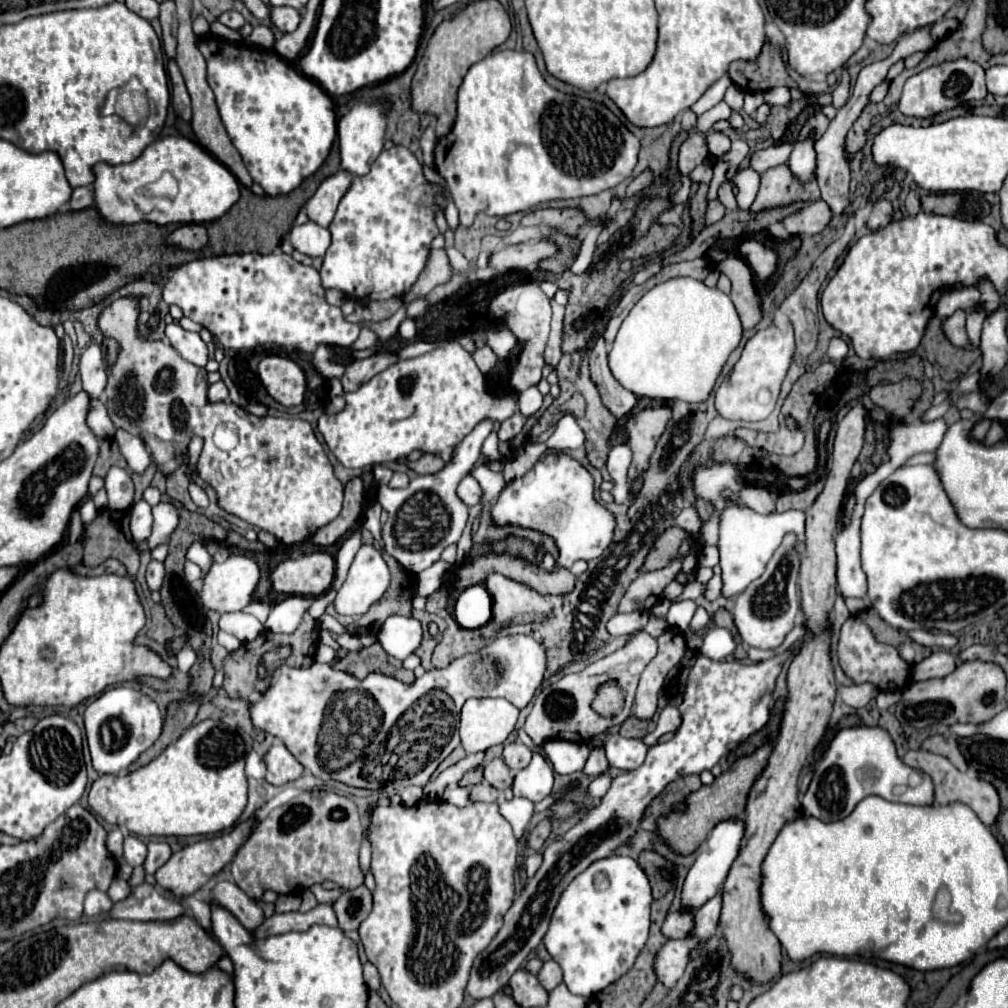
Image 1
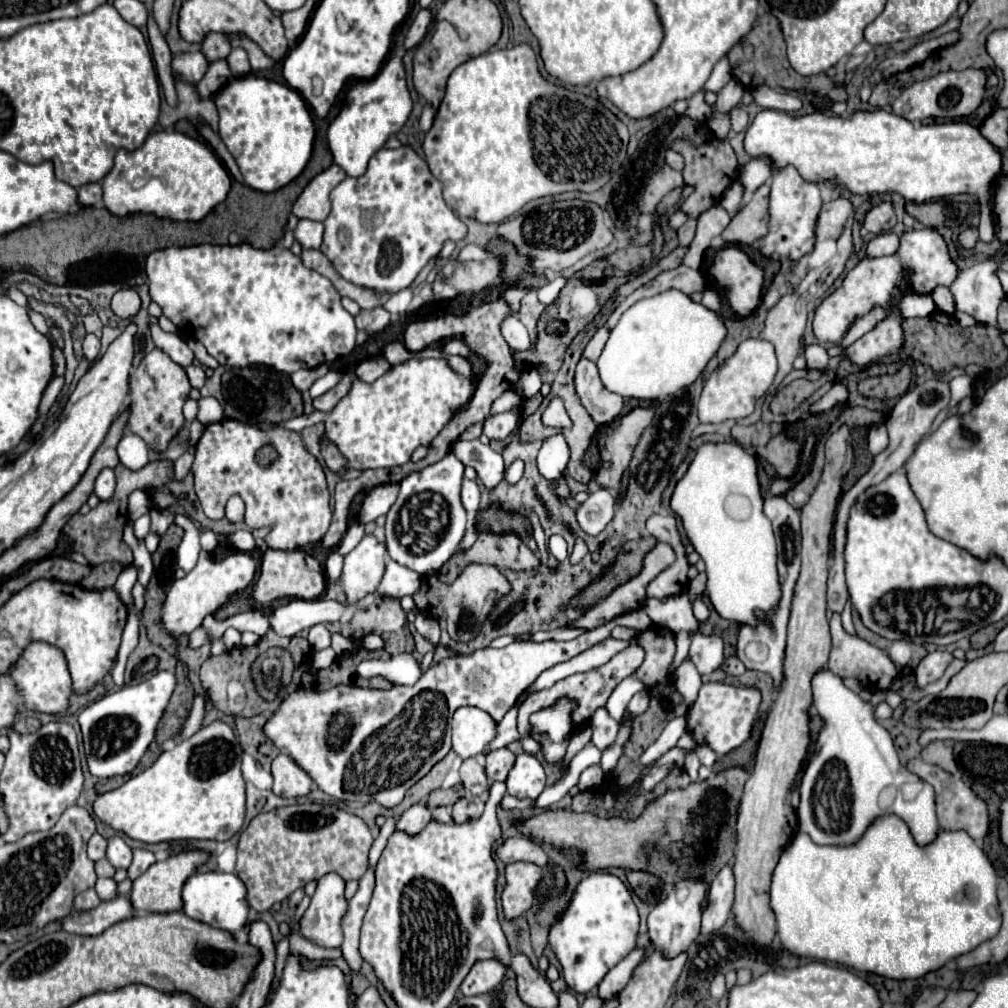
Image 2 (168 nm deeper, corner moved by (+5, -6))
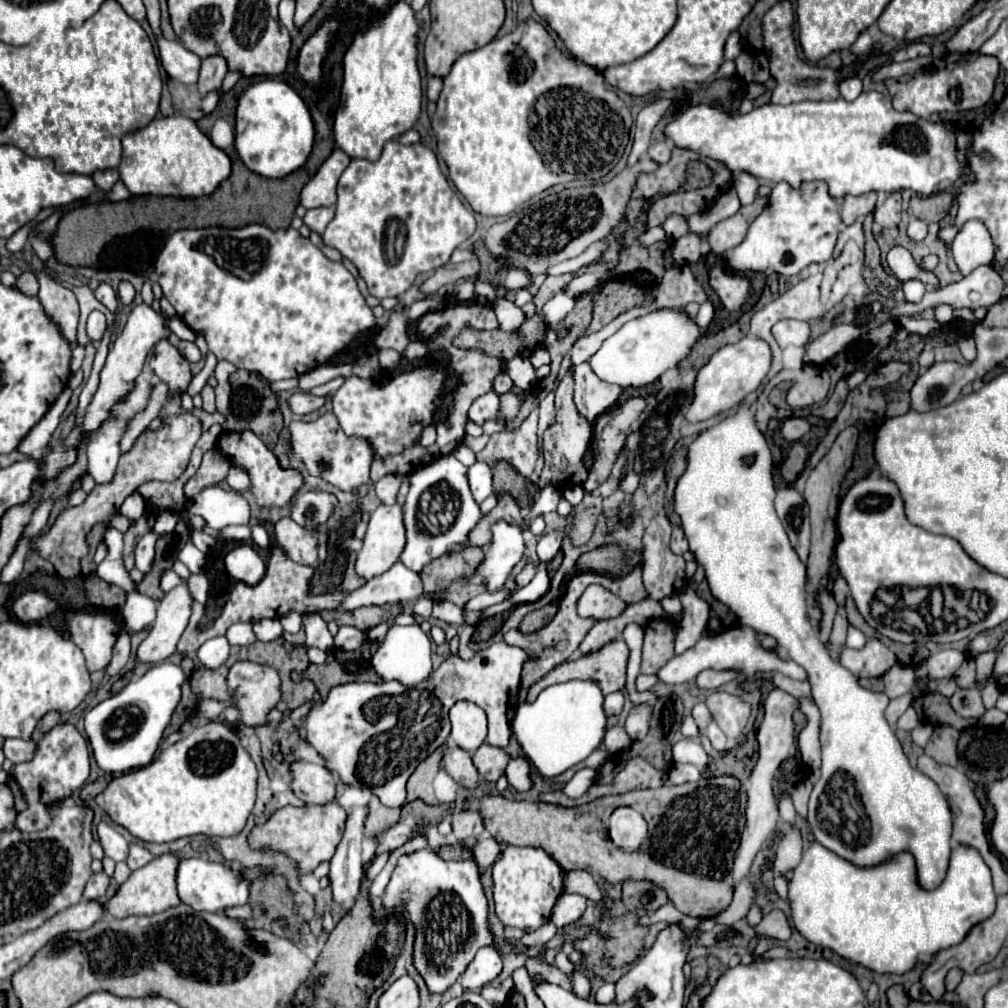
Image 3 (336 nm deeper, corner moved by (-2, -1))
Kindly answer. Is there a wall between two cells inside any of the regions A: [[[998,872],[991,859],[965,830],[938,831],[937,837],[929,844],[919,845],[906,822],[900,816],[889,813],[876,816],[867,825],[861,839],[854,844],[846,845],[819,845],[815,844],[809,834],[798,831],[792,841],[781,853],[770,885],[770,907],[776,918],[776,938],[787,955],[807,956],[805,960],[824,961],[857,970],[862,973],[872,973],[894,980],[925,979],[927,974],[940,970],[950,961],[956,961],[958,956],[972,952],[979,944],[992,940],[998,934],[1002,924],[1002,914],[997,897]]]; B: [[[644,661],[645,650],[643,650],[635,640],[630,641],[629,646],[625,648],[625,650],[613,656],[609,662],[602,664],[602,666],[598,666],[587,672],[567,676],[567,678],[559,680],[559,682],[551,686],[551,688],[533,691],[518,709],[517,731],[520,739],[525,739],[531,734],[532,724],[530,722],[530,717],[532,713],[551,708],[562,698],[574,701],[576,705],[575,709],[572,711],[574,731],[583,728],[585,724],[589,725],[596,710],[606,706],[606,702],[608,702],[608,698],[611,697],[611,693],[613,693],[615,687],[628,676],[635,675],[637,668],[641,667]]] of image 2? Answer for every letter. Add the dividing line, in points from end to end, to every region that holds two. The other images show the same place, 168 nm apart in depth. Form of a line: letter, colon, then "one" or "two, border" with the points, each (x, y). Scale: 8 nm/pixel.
A: one
B: one

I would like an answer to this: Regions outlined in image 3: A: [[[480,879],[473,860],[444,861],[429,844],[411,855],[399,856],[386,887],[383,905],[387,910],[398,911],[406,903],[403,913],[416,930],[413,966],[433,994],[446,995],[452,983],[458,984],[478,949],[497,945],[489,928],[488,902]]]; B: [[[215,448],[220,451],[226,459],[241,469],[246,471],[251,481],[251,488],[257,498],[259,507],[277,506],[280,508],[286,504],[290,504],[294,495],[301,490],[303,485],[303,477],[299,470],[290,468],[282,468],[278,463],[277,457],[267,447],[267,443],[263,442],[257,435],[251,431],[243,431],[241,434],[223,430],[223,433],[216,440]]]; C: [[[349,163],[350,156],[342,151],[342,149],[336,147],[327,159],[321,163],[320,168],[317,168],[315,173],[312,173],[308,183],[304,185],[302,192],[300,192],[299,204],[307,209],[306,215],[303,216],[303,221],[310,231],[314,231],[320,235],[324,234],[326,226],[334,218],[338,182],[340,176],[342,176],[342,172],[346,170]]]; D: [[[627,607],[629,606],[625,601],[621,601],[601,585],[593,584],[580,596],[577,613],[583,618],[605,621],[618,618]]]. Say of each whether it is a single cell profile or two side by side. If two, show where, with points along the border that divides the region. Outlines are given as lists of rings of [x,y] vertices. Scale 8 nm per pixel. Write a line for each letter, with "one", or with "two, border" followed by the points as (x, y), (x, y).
A: one
B: one
C: two, border (334, 206), (316, 206), (307, 209)
D: one

